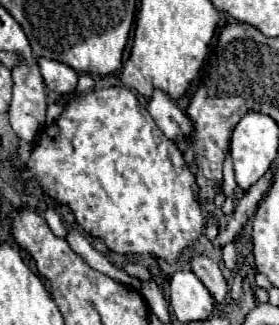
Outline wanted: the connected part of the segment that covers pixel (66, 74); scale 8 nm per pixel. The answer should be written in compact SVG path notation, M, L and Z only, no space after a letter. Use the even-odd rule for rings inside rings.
M39 58L39 68L49 90L59 92L59 94L71 94L75 90L79 74L67 64L49 60L49 58Z

